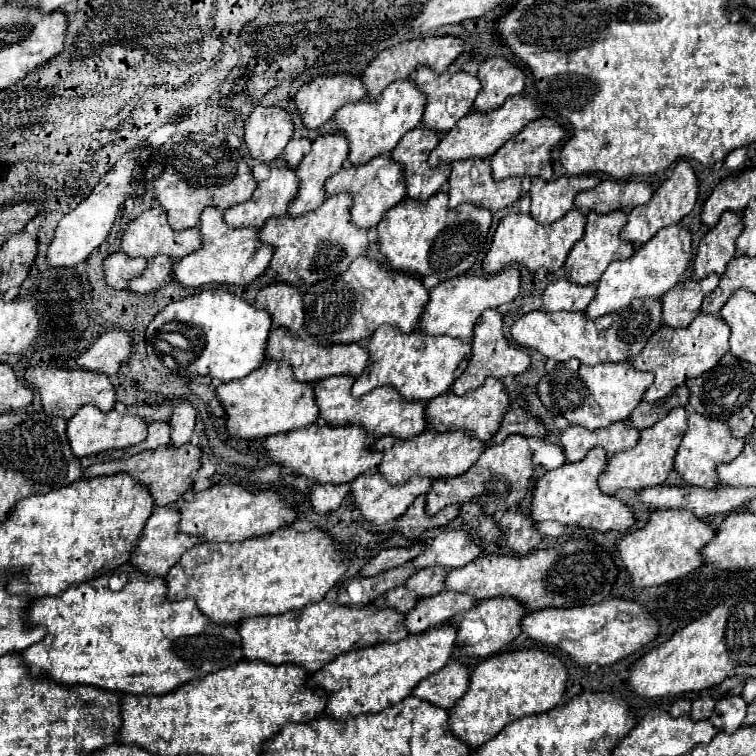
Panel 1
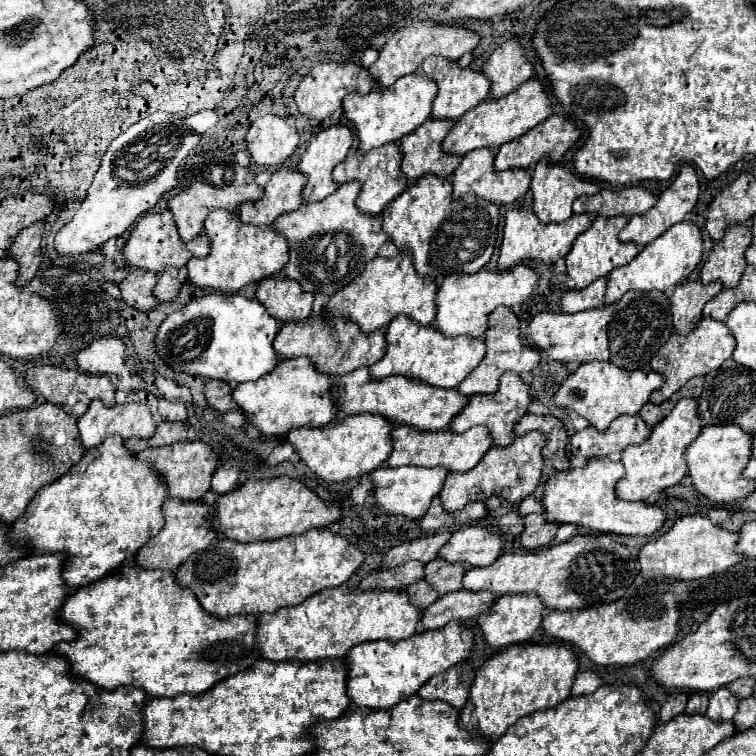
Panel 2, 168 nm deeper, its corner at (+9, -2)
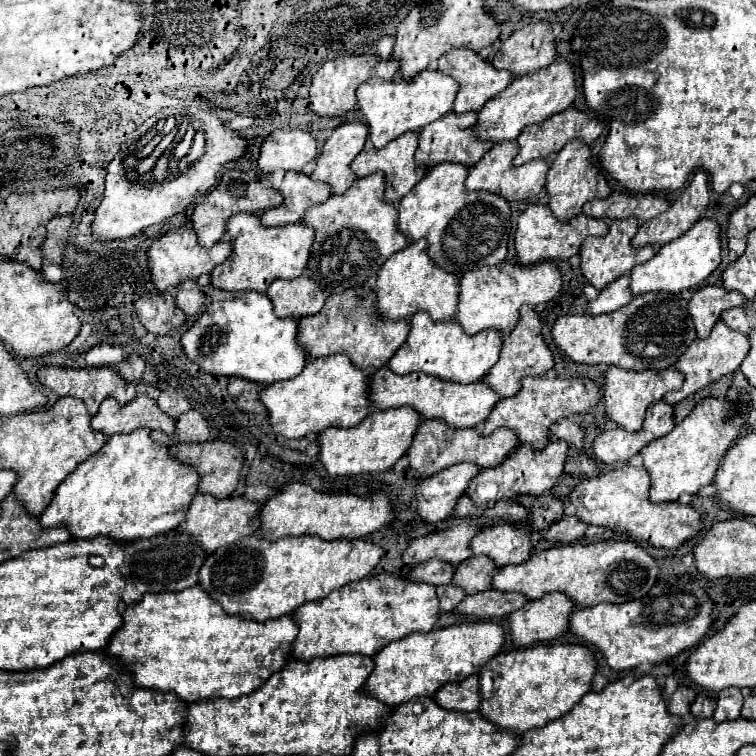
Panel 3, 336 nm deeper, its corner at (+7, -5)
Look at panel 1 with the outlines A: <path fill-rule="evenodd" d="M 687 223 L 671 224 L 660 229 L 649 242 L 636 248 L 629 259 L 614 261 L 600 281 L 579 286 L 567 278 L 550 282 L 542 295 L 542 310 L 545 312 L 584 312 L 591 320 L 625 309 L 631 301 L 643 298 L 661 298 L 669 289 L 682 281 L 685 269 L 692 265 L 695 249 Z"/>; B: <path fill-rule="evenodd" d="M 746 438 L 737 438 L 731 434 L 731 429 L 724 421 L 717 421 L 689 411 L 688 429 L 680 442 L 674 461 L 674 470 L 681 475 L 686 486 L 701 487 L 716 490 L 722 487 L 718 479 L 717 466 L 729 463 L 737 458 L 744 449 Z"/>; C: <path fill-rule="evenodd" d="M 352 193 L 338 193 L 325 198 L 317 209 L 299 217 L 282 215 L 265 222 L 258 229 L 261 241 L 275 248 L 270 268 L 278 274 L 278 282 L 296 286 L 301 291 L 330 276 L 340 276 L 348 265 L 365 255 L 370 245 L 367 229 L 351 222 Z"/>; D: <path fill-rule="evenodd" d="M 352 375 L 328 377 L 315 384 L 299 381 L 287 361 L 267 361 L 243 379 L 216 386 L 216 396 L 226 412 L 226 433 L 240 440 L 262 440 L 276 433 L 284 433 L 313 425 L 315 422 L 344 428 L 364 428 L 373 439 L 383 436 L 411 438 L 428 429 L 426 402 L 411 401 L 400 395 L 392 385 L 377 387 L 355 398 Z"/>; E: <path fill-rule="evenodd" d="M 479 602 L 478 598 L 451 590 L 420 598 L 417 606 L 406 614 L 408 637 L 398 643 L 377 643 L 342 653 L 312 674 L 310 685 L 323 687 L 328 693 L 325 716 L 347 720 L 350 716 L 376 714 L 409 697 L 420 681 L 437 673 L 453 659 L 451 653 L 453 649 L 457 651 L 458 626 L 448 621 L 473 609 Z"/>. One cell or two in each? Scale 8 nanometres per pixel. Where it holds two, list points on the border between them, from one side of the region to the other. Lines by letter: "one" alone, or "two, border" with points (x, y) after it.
A: two, border (598, 283), (594, 296), (584, 309), (584, 312)
B: one
C: one
D: two, border (314, 384), (313, 393), (320, 420)
E: two, border (447, 622), (445, 621), (419, 632), (409, 634)

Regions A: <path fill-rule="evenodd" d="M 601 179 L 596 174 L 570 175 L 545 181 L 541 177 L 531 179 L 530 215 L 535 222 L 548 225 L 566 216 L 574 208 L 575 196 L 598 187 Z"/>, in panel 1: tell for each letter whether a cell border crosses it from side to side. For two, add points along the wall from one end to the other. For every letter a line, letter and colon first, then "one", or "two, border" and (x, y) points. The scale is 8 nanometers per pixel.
A: one

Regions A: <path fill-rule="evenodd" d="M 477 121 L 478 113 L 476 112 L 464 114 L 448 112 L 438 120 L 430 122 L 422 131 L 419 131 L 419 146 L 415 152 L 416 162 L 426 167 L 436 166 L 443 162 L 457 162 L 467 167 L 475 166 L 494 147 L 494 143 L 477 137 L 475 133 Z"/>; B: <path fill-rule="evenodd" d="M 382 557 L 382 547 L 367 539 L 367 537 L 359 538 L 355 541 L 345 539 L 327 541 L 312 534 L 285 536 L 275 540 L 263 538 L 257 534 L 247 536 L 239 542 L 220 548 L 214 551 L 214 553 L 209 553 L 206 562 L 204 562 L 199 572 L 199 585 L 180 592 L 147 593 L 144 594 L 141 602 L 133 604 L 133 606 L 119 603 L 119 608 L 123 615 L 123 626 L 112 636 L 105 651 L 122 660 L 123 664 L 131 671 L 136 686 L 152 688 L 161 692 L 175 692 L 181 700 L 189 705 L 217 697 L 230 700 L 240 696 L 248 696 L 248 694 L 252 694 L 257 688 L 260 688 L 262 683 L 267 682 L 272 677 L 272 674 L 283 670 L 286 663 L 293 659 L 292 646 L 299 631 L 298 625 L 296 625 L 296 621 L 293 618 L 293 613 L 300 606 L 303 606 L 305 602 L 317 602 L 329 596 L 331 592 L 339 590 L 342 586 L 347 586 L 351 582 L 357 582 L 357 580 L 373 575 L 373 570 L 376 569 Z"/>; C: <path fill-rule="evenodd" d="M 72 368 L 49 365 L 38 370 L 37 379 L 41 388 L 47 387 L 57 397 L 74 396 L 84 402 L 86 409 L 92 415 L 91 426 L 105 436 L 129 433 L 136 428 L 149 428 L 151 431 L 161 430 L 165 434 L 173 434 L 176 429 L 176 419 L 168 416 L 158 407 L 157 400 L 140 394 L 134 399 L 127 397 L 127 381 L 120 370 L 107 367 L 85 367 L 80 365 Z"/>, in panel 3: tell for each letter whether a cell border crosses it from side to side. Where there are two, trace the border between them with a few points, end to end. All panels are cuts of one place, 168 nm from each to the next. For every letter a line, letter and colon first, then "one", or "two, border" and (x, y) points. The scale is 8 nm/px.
A: one
B: two, border (198, 585), (230, 615), (244, 615), (261, 621), (275, 619), (285, 614), (292, 614)
C: two, border (130, 400), (120, 404), (113, 397), (107, 397), (99, 405), (93, 417)

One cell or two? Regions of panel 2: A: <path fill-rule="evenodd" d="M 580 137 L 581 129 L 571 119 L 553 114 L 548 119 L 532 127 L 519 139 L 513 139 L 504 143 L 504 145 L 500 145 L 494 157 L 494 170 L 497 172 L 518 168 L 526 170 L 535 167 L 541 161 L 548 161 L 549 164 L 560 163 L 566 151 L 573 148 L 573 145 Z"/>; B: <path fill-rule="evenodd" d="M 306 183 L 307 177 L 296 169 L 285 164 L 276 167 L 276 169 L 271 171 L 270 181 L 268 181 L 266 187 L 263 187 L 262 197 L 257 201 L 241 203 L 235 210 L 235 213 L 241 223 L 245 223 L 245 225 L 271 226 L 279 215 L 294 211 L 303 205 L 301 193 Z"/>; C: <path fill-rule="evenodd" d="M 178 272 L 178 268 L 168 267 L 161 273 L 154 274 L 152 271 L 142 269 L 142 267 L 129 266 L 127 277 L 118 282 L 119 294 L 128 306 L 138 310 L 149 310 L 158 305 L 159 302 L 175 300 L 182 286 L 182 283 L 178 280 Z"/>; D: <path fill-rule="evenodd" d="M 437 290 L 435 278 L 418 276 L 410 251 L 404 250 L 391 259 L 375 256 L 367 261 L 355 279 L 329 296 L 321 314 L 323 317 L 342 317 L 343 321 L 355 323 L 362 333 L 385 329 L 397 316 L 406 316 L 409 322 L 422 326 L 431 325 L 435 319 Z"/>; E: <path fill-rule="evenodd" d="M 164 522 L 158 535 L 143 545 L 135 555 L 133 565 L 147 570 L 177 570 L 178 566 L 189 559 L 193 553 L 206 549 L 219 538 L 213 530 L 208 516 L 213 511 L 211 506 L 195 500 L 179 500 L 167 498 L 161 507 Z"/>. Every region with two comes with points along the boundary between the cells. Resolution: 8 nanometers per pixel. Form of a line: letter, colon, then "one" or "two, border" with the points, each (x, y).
A: one
B: one
C: two, border (157, 274), (157, 279), (151, 288), (151, 294), (158, 302)
D: one
E: one

